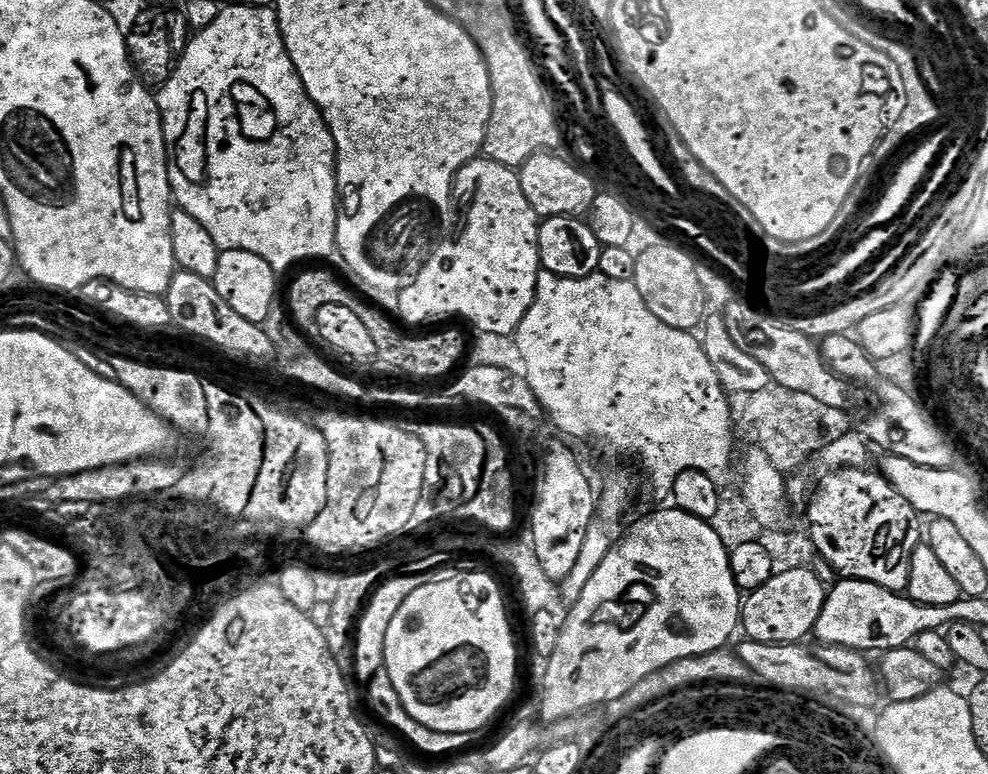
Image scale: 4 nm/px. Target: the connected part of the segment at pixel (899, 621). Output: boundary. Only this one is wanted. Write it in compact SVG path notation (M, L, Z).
M847 578L839 579L838 582L833 589L831 587L827 591L822 613L815 624L813 635L821 644L842 645L844 648L854 649L865 654L870 654L872 650L878 650L877 653L883 654L890 649L907 647L920 633L939 631L962 618L961 613L952 612L950 606L926 606L916 603L907 595L886 590L885 587L878 586L877 583Z

